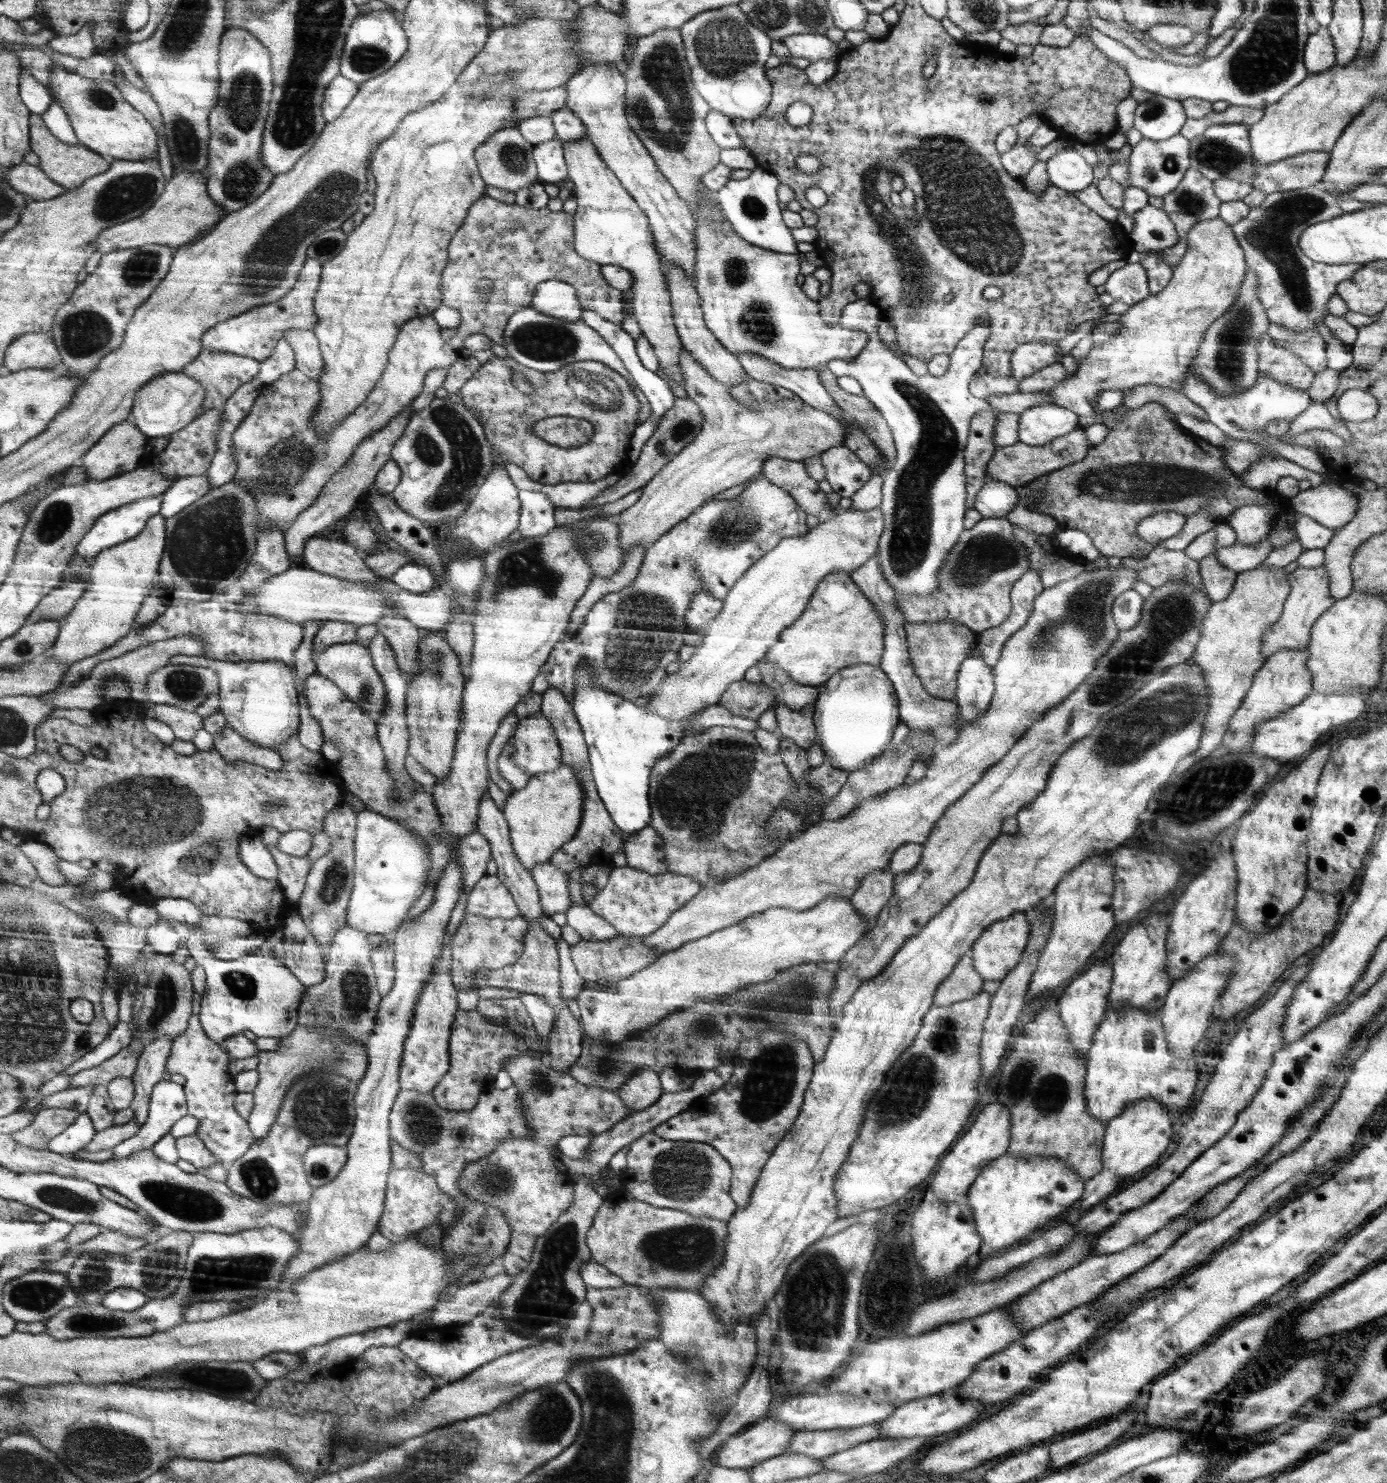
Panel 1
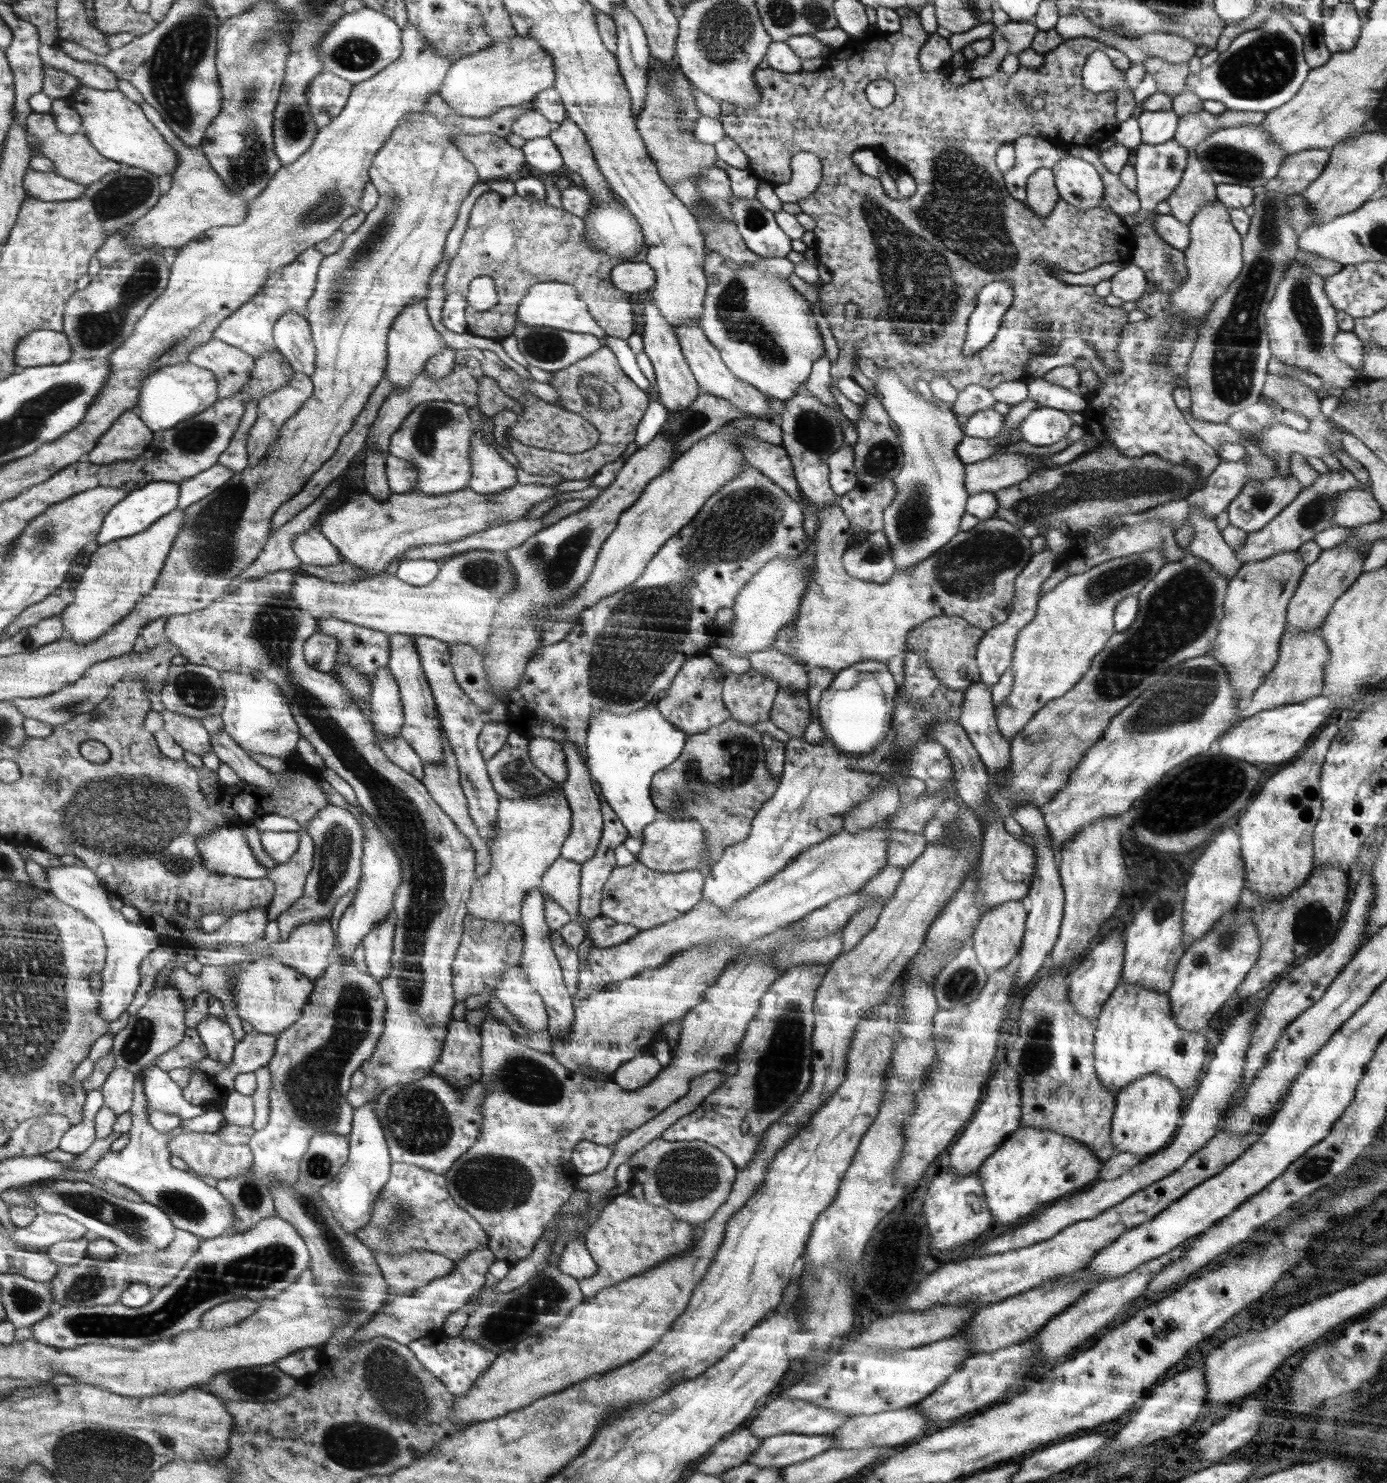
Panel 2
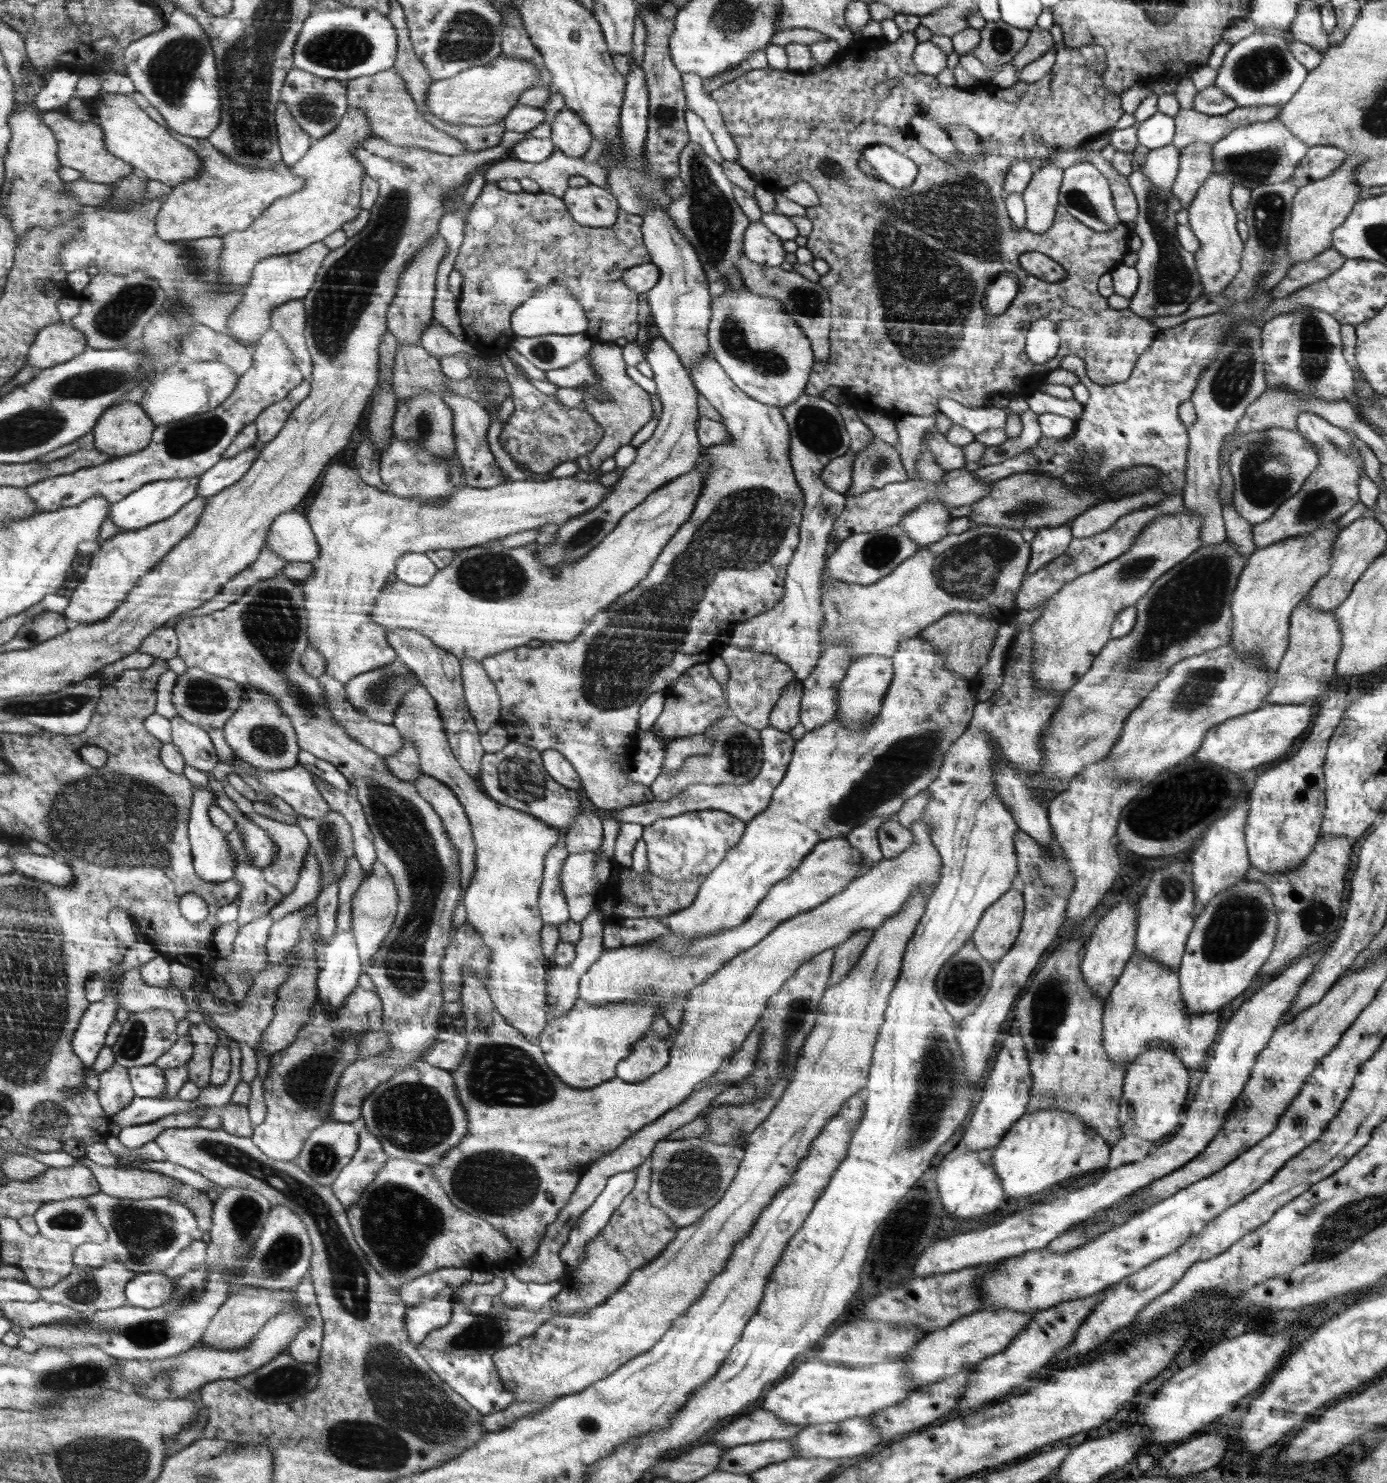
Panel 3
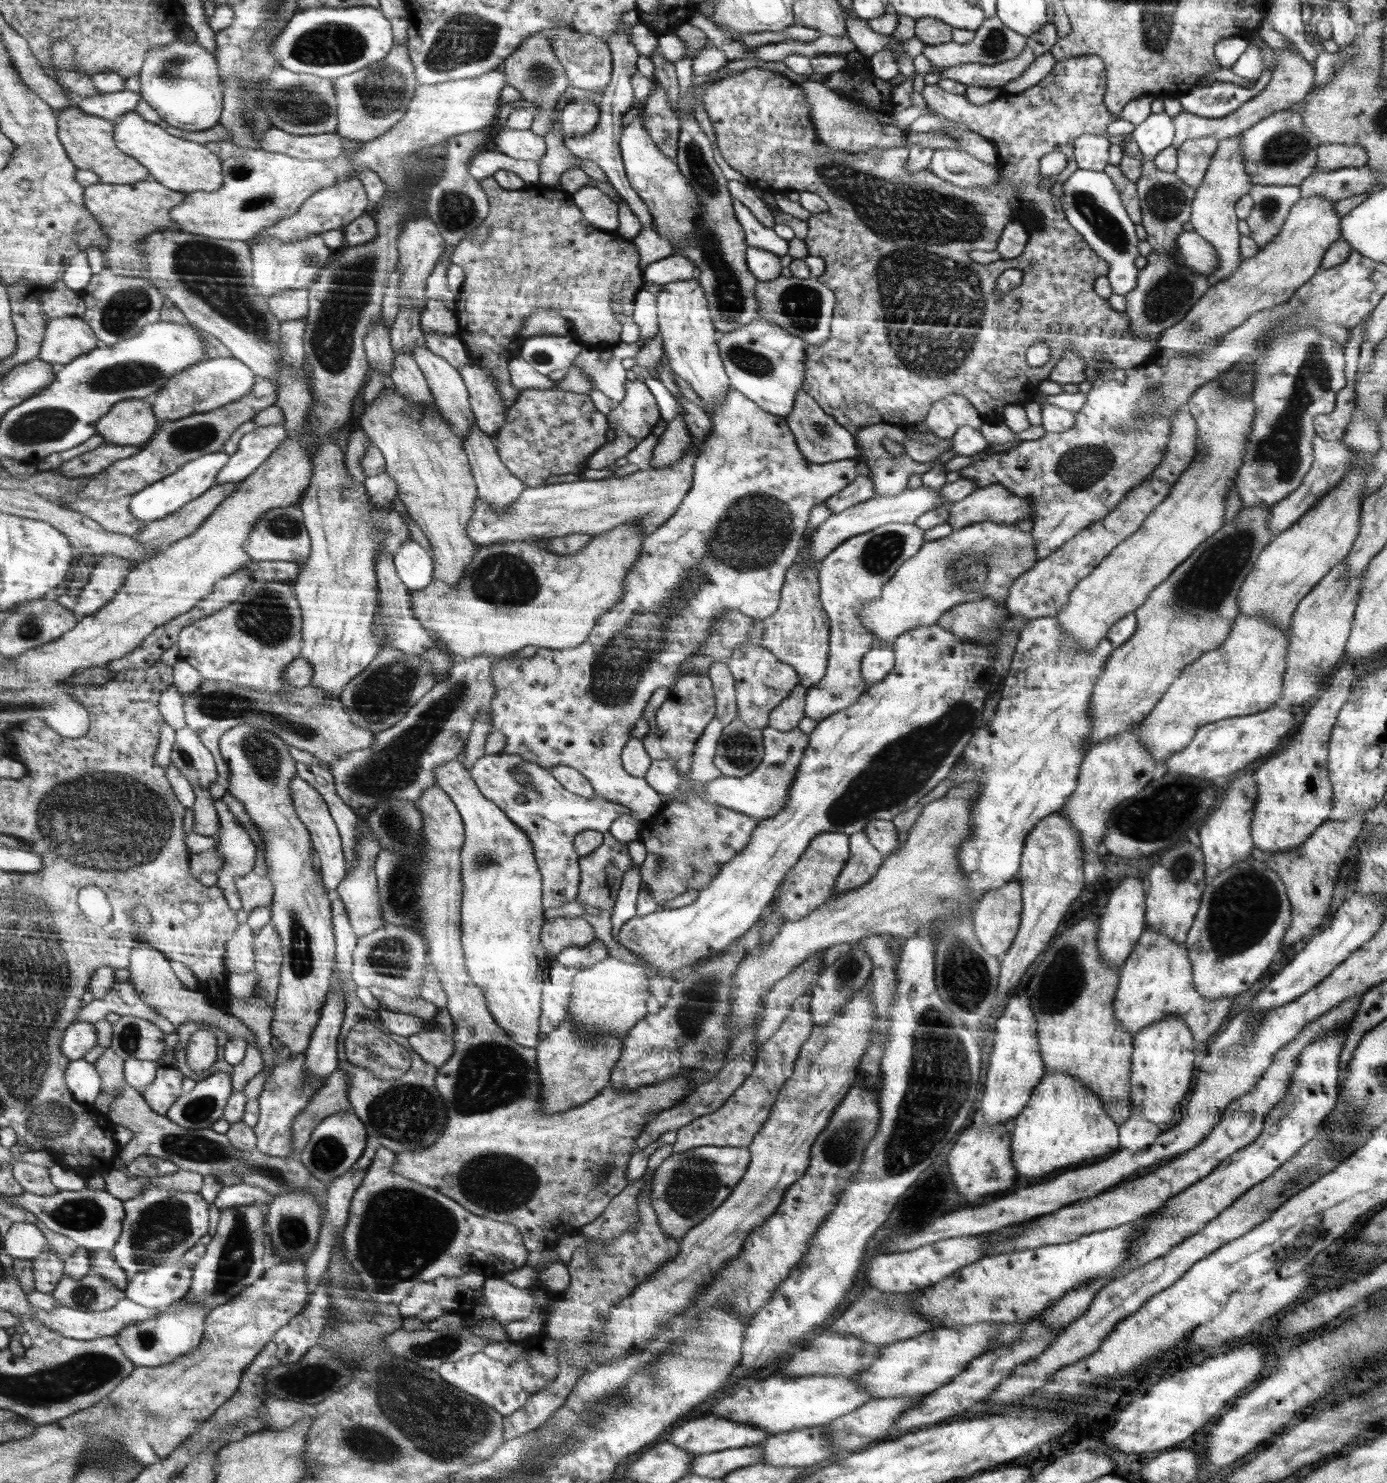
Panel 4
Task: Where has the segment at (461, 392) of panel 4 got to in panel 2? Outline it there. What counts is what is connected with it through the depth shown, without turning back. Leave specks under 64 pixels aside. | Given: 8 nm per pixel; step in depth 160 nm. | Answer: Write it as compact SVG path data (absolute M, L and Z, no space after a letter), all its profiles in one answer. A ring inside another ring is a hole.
M475 427L469 454L471 477L468 488L483 495L495 495L518 483L516 469L496 448L486 443L479 427Z

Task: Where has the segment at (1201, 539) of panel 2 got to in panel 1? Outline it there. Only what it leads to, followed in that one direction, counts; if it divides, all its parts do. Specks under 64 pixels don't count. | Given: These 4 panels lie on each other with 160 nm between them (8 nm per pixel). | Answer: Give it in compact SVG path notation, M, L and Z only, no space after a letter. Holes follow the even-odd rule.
M1212 552L1199 560L1199 575L1212 602L1219 603L1233 589L1237 572L1221 565Z

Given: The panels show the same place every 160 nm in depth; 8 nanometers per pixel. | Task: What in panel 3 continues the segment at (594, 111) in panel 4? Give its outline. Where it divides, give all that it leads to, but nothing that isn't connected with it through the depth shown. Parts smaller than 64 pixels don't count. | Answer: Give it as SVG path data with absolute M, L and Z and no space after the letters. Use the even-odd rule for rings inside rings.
M561 109L551 127L550 139L564 154L578 158L590 148L593 134L576 111Z

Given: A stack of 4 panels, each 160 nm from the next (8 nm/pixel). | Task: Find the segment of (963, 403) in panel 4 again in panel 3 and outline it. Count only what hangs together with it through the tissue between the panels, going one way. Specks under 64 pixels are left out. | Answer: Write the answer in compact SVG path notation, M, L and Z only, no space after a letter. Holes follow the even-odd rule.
M908 414L895 421L897 439L899 440L897 451L900 455L907 477L914 480L918 476L916 468L918 446L927 430L933 430L936 424L936 415L916 416Z

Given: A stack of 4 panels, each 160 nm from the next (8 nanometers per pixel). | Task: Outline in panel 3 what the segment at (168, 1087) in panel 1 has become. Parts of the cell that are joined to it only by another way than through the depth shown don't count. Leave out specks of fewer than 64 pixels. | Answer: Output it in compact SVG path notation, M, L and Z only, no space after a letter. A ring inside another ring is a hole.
M155 1063L129 1068L129 1077L135 1096L160 1097L165 1087L164 1069Z

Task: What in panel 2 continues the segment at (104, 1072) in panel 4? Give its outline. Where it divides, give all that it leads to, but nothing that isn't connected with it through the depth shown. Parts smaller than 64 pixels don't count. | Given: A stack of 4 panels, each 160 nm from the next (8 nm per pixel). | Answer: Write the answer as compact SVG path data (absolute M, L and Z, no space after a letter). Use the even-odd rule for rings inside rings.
M115 1066L102 1085L102 1103L116 1115L128 1112L133 1103L134 1081L135 1073Z

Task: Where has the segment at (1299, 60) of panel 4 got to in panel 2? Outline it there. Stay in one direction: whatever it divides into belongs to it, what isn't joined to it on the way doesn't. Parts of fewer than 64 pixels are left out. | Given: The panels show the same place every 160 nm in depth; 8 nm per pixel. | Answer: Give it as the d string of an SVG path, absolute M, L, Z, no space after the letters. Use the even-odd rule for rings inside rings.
M1228 108L1222 114L1213 115L1202 109L1199 113L1179 116L1173 139L1188 149L1194 149L1197 144L1220 128L1260 124L1265 116L1265 112L1231 111Z

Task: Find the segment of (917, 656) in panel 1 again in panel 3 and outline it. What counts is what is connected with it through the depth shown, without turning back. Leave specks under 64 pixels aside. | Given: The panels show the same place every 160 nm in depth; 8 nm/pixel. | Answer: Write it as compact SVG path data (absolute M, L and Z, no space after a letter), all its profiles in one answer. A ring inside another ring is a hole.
M969 612L948 613L921 631L919 636L930 641L937 648L939 655L945 658L945 667L957 675L962 675L971 683L975 682L979 670L988 662L999 625L996 617Z

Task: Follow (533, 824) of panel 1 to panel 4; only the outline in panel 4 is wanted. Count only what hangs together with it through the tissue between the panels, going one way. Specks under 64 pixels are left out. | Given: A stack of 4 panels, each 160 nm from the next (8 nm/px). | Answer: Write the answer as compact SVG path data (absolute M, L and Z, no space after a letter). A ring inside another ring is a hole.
M458 761L444 763L436 767L436 785L455 802L463 820L465 839L460 850L462 870L461 902L461 945L464 966L468 976L484 992L492 1016L511 1036L516 1044L537 1048L540 1041L539 1016L542 1014L542 995L544 974L548 972L548 962L544 956L544 947L540 942L540 933L544 918L540 892L543 892L543 880L540 880L539 864L536 861L535 845L527 833L510 819L494 801L480 793L479 786L472 779L468 769Z

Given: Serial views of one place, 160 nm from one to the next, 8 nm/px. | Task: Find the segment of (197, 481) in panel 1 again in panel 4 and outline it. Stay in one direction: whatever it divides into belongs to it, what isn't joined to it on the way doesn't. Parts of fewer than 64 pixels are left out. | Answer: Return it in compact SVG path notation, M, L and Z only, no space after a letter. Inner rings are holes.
M283 423L255 430L240 439L237 451L230 454L227 466L217 476L218 484L240 482L250 476L287 439Z

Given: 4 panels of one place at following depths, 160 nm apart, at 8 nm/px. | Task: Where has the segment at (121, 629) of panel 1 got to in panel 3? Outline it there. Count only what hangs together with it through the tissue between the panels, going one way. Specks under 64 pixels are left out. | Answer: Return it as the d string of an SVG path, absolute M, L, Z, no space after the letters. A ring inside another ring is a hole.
M192 499L180 507L171 519L152 524L145 529L122 531L112 539L100 541L99 549L93 554L92 565L87 570L80 586L75 588L69 598L69 605L63 612L74 624L95 623L112 616L113 612L126 600L135 588L138 579L150 572L172 548L178 546L197 526L205 511L207 499Z

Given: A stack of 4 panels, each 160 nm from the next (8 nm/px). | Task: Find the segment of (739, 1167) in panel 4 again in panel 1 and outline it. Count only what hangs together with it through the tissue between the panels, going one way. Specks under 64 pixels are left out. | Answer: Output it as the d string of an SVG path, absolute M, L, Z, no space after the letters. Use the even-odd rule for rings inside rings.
M647 1132L627 1148L623 1180L628 1196L657 1208L679 1209L694 1216L710 1216L726 1222L738 1210L731 1196L734 1169L712 1145L666 1140Z

